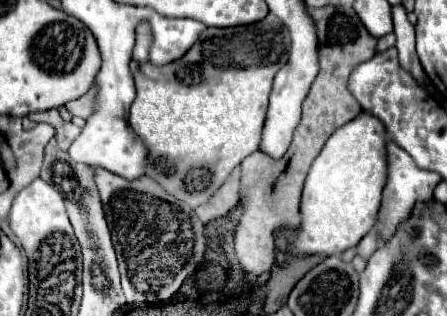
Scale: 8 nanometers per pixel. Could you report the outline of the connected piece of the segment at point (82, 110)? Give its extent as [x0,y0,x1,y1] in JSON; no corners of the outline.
[66,88,96,118]

